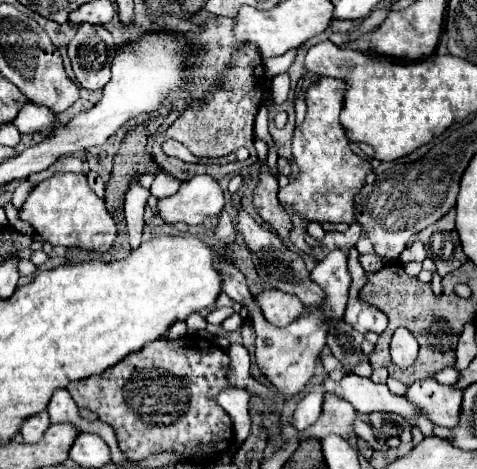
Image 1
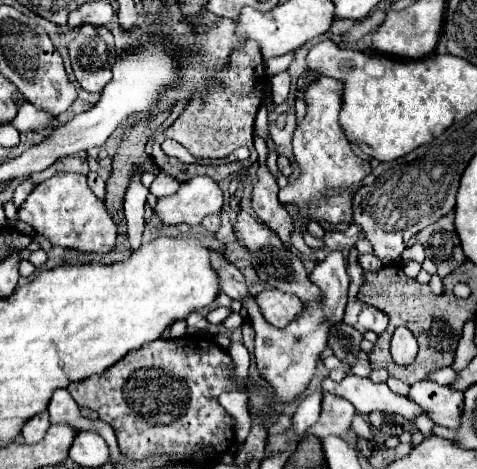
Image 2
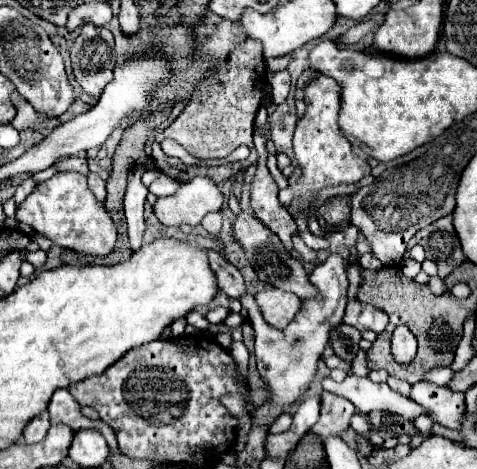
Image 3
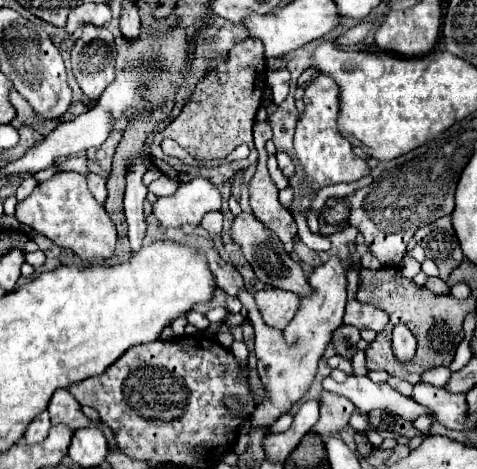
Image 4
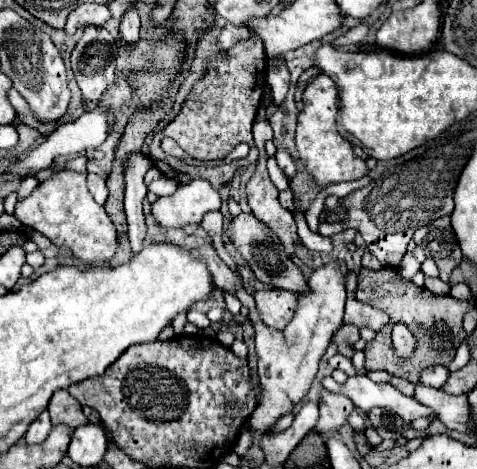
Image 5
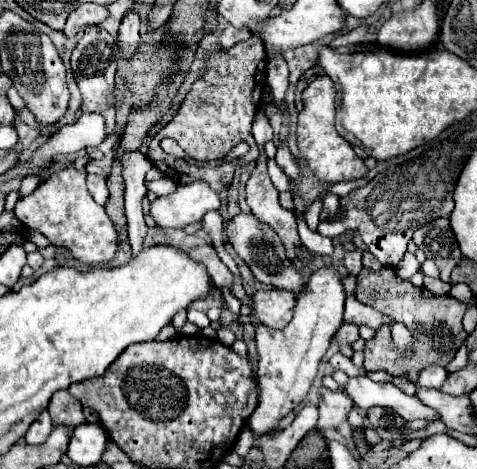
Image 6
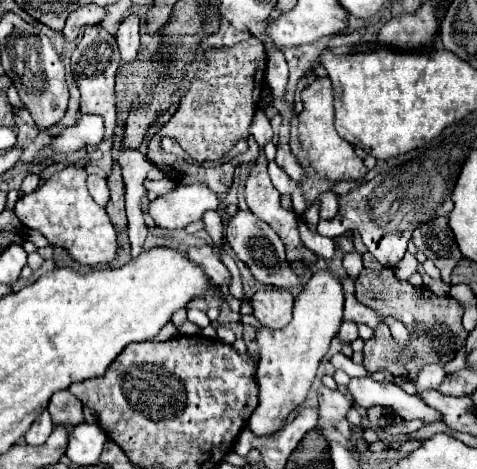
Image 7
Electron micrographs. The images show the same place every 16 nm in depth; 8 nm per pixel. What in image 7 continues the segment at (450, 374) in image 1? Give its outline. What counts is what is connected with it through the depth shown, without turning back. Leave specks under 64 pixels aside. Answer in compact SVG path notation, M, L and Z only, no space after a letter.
M428 364L418 372L418 378L414 382L414 386L418 390L430 390L430 388L438 388L444 382L444 368L440 364Z

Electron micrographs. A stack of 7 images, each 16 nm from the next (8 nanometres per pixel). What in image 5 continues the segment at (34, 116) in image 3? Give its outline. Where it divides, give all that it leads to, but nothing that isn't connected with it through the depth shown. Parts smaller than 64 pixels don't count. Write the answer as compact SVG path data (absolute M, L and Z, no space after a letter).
M14 88L10 90L10 94L8 94L8 96L10 96L10 104L12 104L12 106L14 106L14 110L18 112L18 118L12 122L12 124L18 128L18 124L20 124L20 122L24 122L24 118L26 118L26 116L34 116L34 114L32 114L32 110L28 108L28 102L26 102L26 100L24 100L24 98L14 90Z

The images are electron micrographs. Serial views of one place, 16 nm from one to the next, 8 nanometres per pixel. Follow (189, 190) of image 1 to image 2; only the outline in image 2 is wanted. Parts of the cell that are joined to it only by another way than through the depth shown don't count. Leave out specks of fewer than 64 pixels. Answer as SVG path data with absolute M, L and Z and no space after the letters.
M196 176L168 198L160 198L156 204L156 216L164 224L202 224L210 214L220 214L224 196L220 186L210 176Z

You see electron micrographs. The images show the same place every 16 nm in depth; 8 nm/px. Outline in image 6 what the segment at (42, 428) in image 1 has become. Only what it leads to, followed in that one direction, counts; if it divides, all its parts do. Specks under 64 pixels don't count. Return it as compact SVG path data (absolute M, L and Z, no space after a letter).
M44 410L44 412L30 424L24 440L26 440L28 444L42 444L42 442L48 438L50 430L52 430L52 422L50 422L48 412Z

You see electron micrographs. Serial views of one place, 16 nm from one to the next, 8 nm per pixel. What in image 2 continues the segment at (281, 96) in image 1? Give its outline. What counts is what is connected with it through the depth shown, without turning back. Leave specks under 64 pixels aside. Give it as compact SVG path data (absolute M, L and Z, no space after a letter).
M288 72L272 76L270 84L272 84L272 98L274 98L274 102L282 104L288 98L288 90L290 90L290 76L288 76Z

